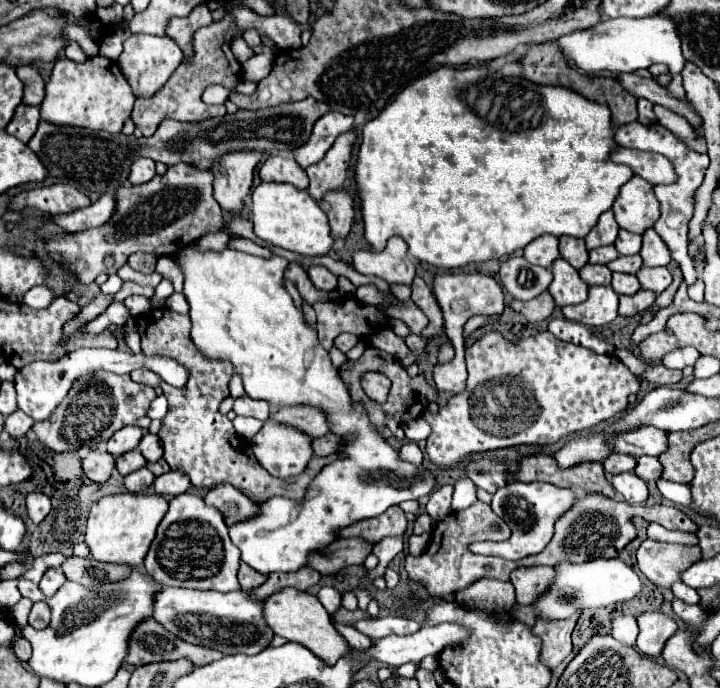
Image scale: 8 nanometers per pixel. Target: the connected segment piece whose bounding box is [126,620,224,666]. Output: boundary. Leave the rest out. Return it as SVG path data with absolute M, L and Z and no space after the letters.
M148 620L136 628L136 634L132 634L126 664L144 666L150 662L166 662L166 660L186 658L194 666L204 666L208 662L220 660L222 656L224 654L218 650L188 644L188 642L176 638L172 632L164 630L164 626L160 622Z

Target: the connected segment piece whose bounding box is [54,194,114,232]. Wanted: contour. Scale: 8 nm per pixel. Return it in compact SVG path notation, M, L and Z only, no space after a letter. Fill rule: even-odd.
M102 194L96 202L92 202L86 208L74 210L70 214L54 216L54 222L60 228L64 228L66 232L80 232L80 230L96 228L96 226L102 226L104 222L108 222L112 210L114 210L114 196Z

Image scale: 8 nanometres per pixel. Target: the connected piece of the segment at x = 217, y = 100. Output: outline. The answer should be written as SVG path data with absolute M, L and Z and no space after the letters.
M221 85L207 87L202 95L202 100L208 105L224 104L229 98L230 91Z

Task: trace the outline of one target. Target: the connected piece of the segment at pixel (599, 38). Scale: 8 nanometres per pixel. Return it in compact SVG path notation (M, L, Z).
M648 16L648 18L602 18L596 26L586 30L576 30L558 38L560 48L568 60L574 60L576 66L586 74L598 72L636 72L638 68L648 68L656 62L662 62L670 68L670 74L682 72L686 60L680 50L680 38L676 34L676 24L662 16Z

